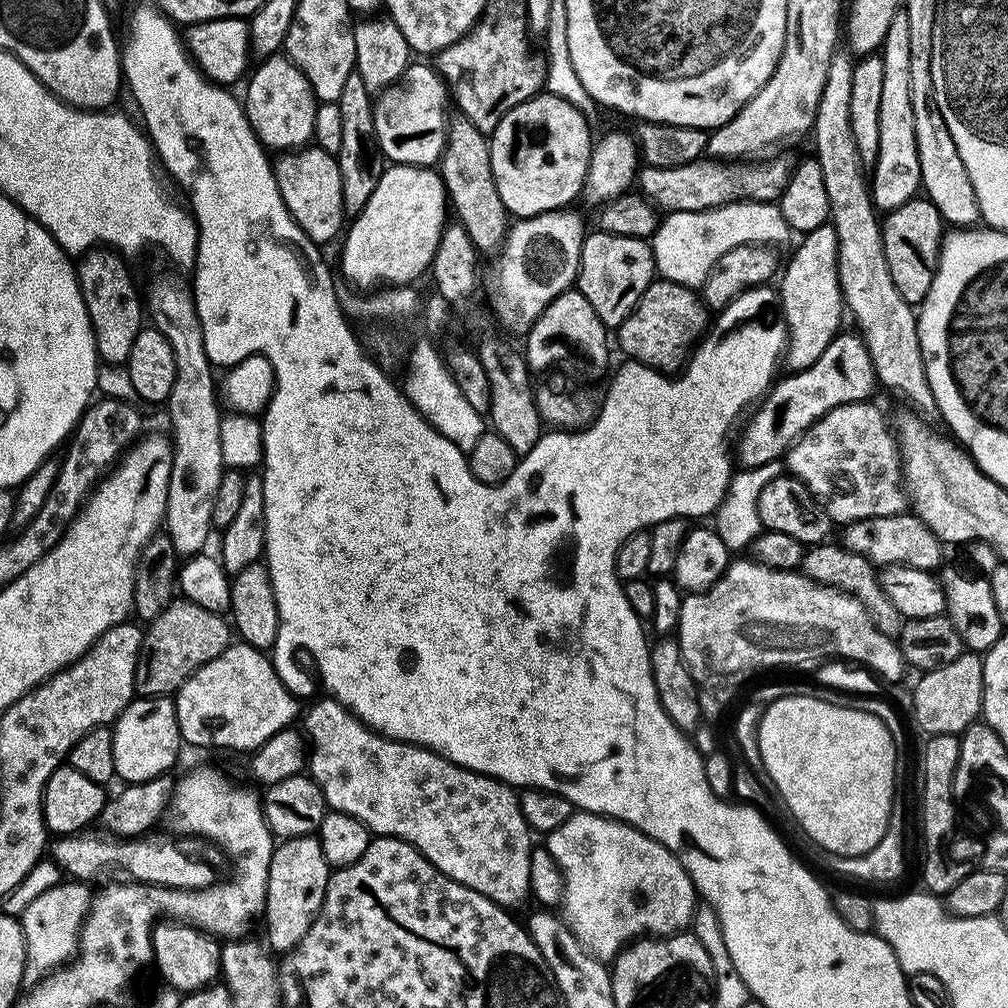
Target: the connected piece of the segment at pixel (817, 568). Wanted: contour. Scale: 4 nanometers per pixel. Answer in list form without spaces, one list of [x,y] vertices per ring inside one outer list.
[[[825,542],[807,549],[802,567],[803,575],[822,586],[836,588],[839,592],[850,594],[855,600],[863,602],[868,607],[872,620],[882,630],[882,634],[886,634],[891,640],[899,641],[906,621],[898,606],[894,606],[894,602],[886,594],[877,566],[862,554],[852,553],[850,549],[844,548],[843,543],[832,543]]]

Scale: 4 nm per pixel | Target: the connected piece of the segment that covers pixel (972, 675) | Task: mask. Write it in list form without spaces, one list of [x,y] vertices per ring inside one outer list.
[[[966,654],[958,658],[958,662],[950,662],[950,666],[923,673],[919,679],[920,685],[916,688],[916,720],[929,737],[960,736],[971,724],[981,719],[984,711],[984,661],[979,655]]]

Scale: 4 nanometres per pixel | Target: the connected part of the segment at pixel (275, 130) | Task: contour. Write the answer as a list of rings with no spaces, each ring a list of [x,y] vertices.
[[[287,55],[267,57],[261,64],[264,65],[257,72],[255,69],[247,81],[246,111],[250,126],[265,149],[273,153],[287,154],[309,147],[316,135],[316,119],[320,109],[312,83]]]

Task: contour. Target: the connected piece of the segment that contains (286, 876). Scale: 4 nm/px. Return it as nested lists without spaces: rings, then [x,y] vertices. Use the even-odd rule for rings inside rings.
[[[319,835],[286,840],[277,847],[270,862],[268,910],[264,916],[265,923],[268,922],[266,944],[273,953],[292,952],[300,945],[302,938],[310,934],[326,902],[326,890],[332,881],[333,871],[326,858],[326,850],[322,850]]]

